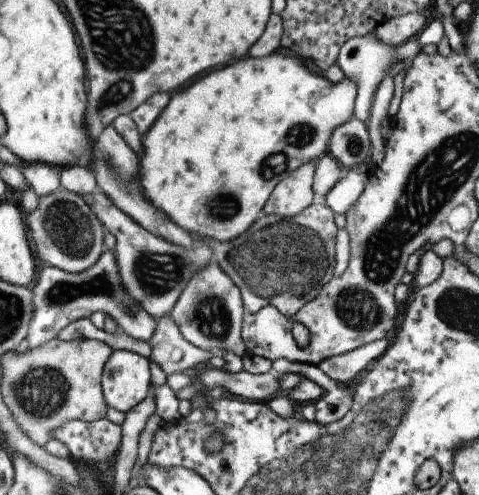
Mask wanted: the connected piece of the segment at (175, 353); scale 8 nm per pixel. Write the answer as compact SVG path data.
M172 316L158 322L158 330L150 342L150 360L152 364L158 364L168 374L168 378L216 356L208 350L198 350L194 344L190 344Z

